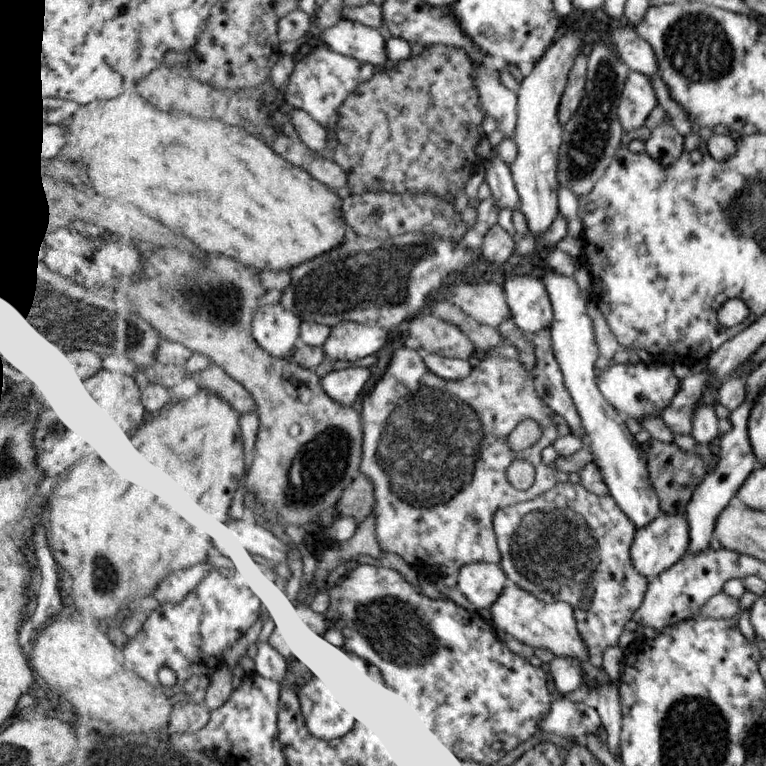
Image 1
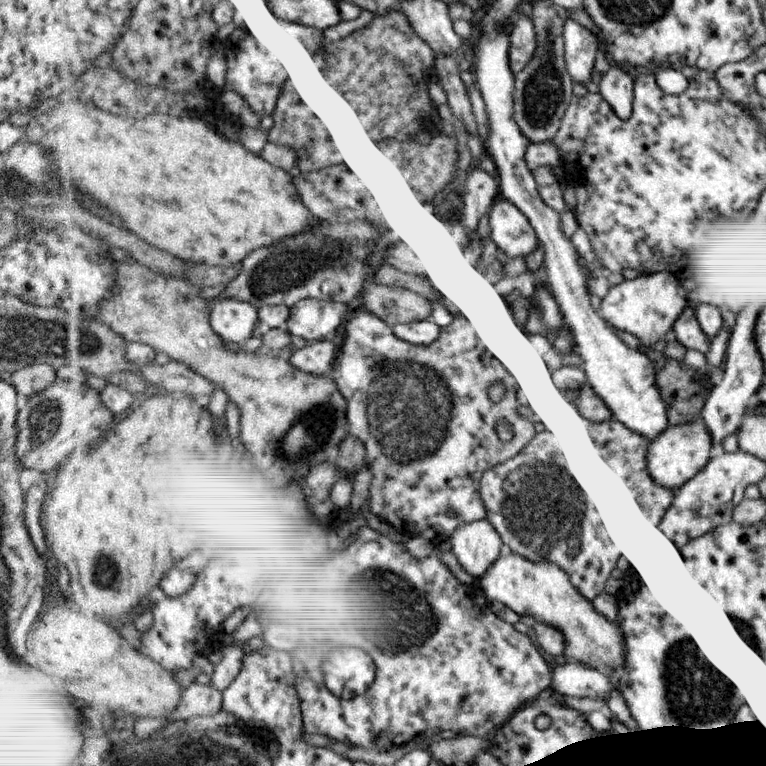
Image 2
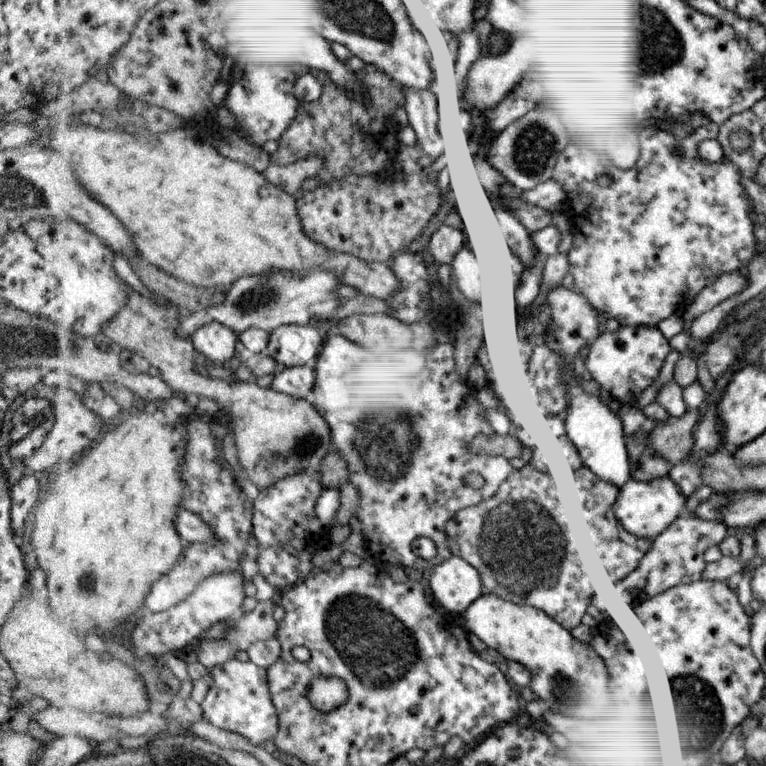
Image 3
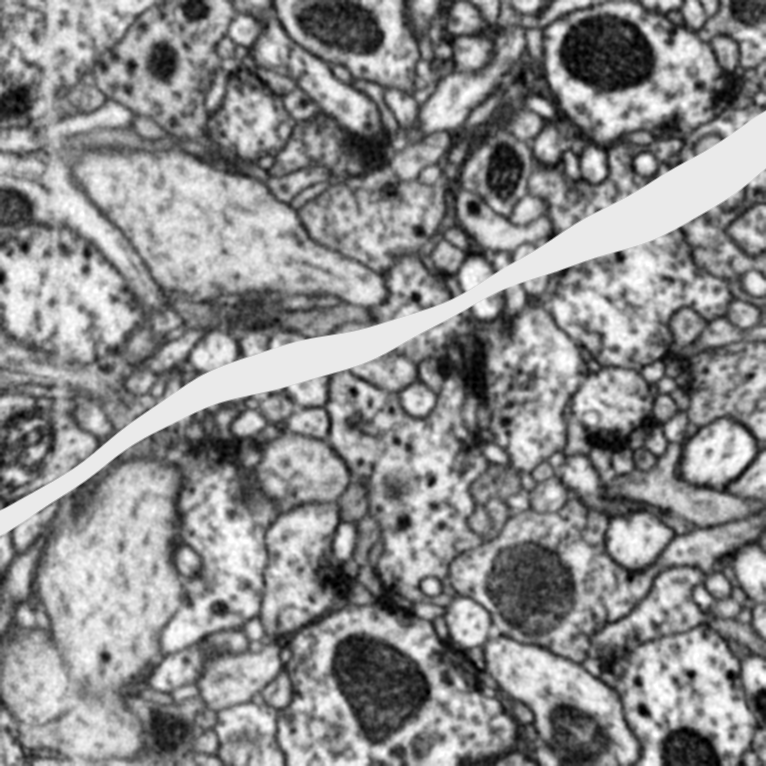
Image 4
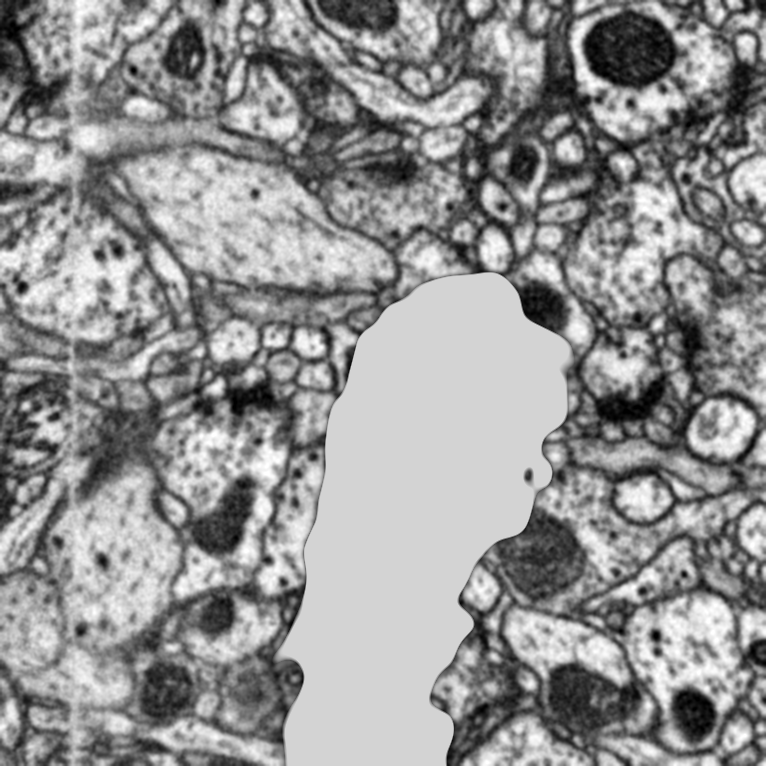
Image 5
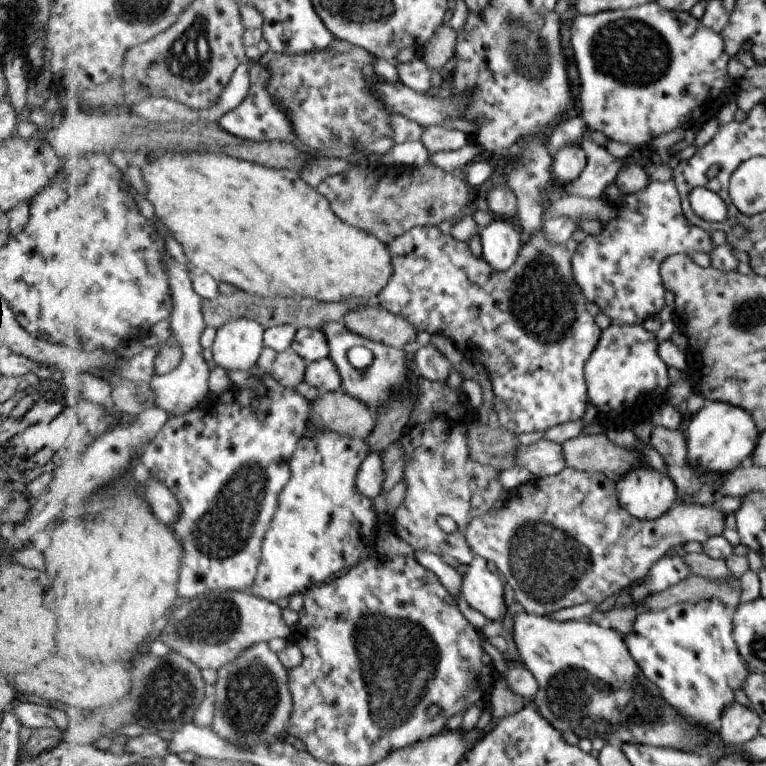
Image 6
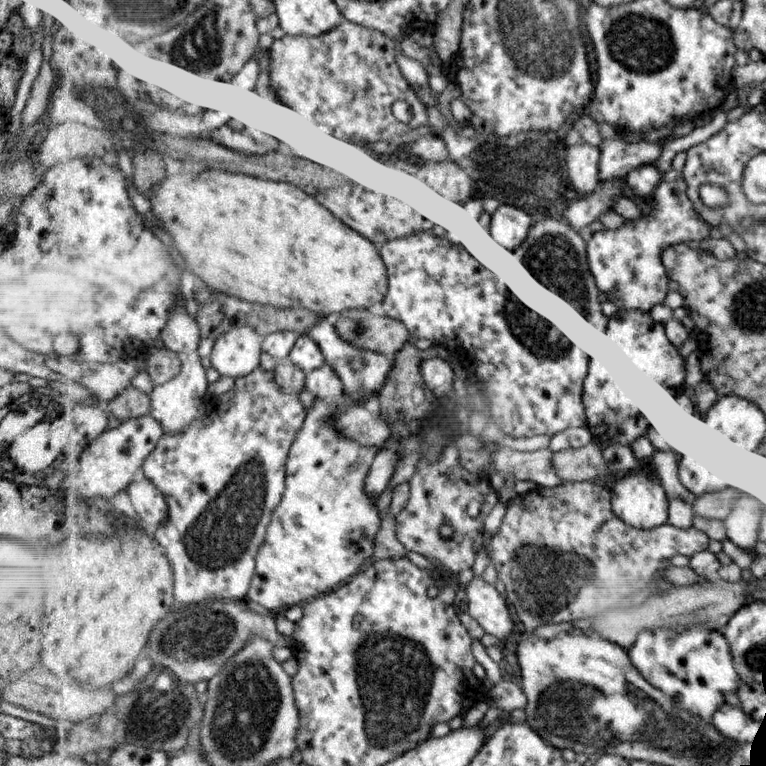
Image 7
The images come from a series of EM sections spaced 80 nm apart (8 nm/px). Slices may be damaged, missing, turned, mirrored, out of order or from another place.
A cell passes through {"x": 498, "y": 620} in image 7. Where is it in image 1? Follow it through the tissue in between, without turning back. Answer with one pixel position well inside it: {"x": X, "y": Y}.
{"x": 482, "y": 583}

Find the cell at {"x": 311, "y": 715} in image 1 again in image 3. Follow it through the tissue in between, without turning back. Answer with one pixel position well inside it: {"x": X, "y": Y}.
{"x": 328, "y": 694}

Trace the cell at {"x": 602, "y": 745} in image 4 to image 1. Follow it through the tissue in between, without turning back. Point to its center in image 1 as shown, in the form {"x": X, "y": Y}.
{"x": 553, "y": 627}

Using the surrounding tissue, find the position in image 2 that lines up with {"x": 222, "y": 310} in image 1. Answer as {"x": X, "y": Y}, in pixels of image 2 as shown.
{"x": 176, "y": 306}

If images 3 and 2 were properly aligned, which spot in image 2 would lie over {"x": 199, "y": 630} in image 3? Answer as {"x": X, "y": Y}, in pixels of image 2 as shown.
{"x": 222, "y": 618}

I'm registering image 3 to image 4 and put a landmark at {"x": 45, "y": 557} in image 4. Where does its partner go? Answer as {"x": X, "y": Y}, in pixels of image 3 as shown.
{"x": 42, "y": 518}

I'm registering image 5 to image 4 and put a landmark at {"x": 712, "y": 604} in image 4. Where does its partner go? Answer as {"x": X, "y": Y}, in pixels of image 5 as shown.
{"x": 714, "y": 564}

